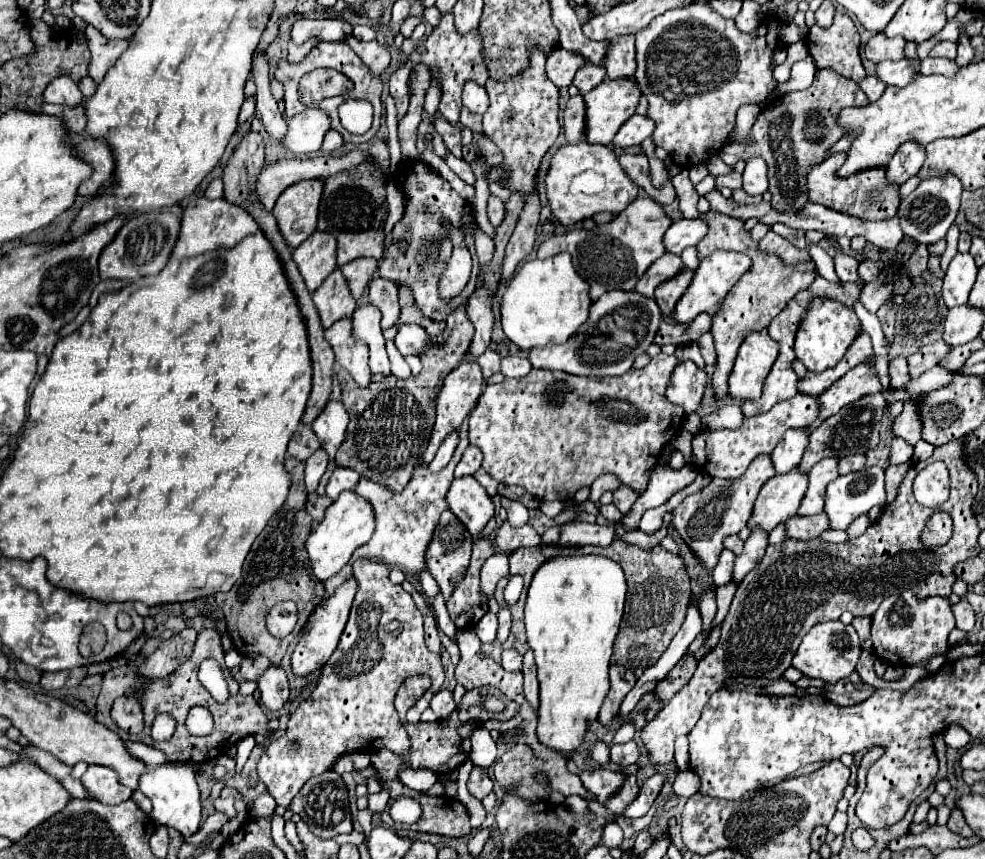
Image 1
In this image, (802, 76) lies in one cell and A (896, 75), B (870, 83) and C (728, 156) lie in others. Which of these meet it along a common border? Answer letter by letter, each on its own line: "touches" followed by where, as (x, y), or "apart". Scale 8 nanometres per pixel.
A: apart
B: apart
C: touches (801, 89)

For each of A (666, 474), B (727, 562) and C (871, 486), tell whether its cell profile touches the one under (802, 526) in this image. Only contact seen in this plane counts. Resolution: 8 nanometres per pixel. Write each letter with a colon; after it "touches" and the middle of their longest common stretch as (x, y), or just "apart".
A: apart
B: apart
C: touches (826, 519)

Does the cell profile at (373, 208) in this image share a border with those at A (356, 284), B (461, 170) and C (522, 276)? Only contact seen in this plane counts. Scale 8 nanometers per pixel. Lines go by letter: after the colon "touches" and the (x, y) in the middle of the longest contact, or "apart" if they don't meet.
A: touches (358, 258)
B: apart
C: apart

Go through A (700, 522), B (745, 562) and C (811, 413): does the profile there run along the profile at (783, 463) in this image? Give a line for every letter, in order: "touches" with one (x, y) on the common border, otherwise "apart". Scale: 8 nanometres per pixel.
A: touches (772, 466)
B: apart
C: touches (784, 434)

